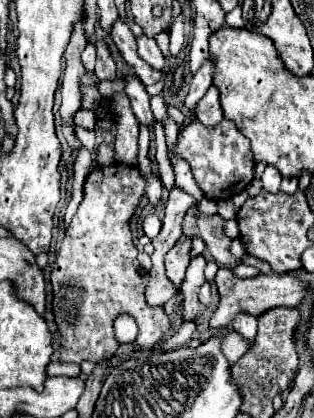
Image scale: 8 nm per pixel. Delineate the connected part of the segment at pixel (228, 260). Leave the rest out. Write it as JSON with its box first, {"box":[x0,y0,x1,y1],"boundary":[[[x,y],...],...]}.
{"box":[183,209,241,267],"boundary":[[[189,209],[189,213],[185,215],[183,221],[183,235],[187,237],[195,237],[199,235],[205,245],[207,251],[211,253],[211,257],[225,267],[237,267],[241,261],[231,253],[231,237],[227,237],[225,233],[225,219],[217,213],[211,217],[203,217],[197,213],[197,209]]]}

